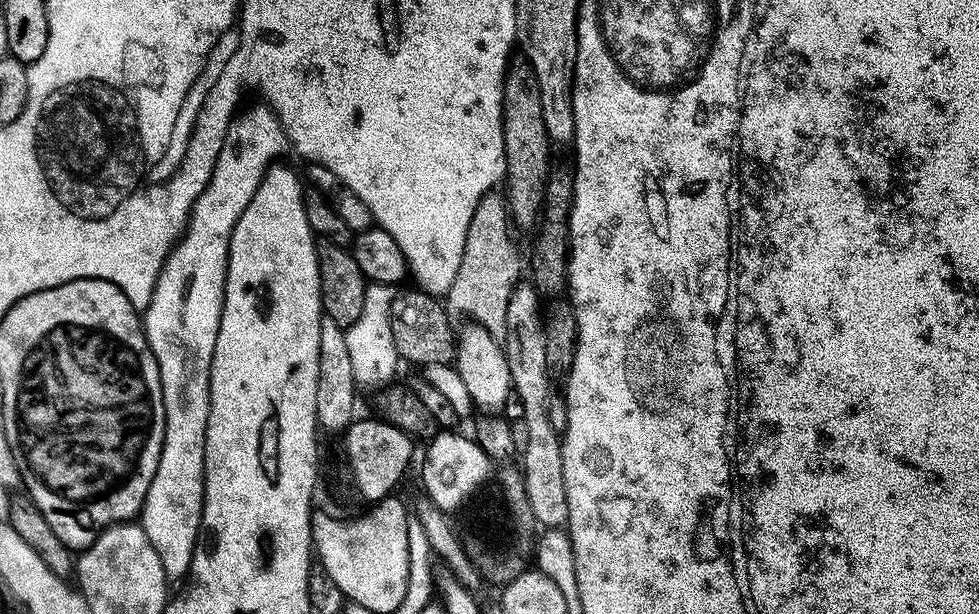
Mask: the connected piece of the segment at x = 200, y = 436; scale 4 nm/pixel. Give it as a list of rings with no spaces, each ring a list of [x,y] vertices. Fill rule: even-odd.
[[[259,103],[253,108],[246,109],[247,107],[245,107],[239,114],[233,115],[232,124],[226,130],[226,138],[222,142],[222,150],[218,154],[216,165],[210,174],[210,182],[194,202],[192,216],[188,219],[188,227],[185,228],[183,236],[172,247],[172,252],[166,258],[158,282],[154,286],[154,294],[150,298],[147,308],[142,312],[144,336],[160,367],[166,427],[164,427],[164,445],[158,462],[158,470],[154,474],[154,482],[150,482],[150,490],[144,499],[144,510],[140,513],[138,520],[144,525],[146,538],[150,538],[154,550],[158,550],[164,572],[169,578],[176,578],[183,572],[185,575],[191,569],[192,555],[196,553],[198,537],[202,532],[204,435],[208,425],[212,355],[222,318],[224,283],[228,277],[230,238],[238,218],[242,218],[242,210],[246,210],[246,206],[250,206],[250,198],[254,198],[254,190],[258,190],[270,165],[277,158],[283,157],[280,155],[283,154],[284,148],[289,147],[288,135],[284,133],[284,128],[280,125],[275,110],[268,107],[267,103]]]

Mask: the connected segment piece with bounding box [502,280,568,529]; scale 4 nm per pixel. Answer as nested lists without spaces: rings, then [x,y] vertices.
[[[521,281],[517,283],[515,290],[510,294],[510,306],[506,306],[506,330],[502,337],[502,347],[504,355],[508,358],[510,366],[510,378],[512,379],[512,390],[518,394],[518,398],[522,398],[522,414],[524,415],[522,427],[525,428],[524,436],[522,432],[522,456],[524,452],[524,464],[522,463],[522,475],[524,478],[524,493],[528,498],[528,508],[532,518],[536,518],[540,523],[541,529],[546,528],[564,528],[568,522],[568,503],[566,502],[566,474],[562,474],[562,436],[550,426],[550,386],[552,383],[548,380],[548,367],[546,366],[546,354],[550,347],[550,340],[544,337],[544,324],[540,321],[540,303],[542,297],[529,281]]]

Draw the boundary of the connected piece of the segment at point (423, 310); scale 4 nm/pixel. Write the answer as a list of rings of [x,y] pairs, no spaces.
[[[423,290],[406,292],[389,301],[388,319],[391,322],[391,337],[394,338],[396,355],[422,366],[451,365],[455,361],[456,332],[450,323],[451,317],[445,305],[437,297]]]

